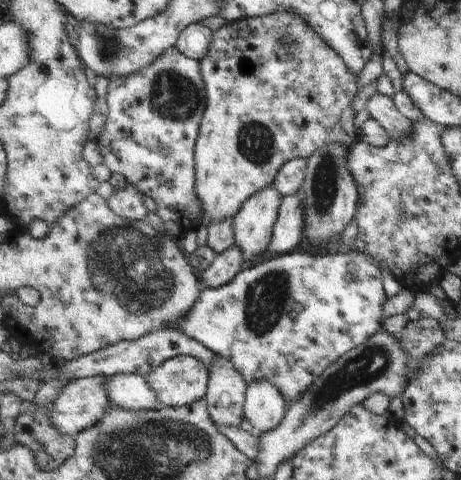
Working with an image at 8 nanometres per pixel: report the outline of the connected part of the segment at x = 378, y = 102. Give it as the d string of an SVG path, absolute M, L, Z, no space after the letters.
M376 92L365 103L370 117L377 119L378 123L391 135L392 138L401 138L402 134L413 132L416 124L400 113L394 98Z

